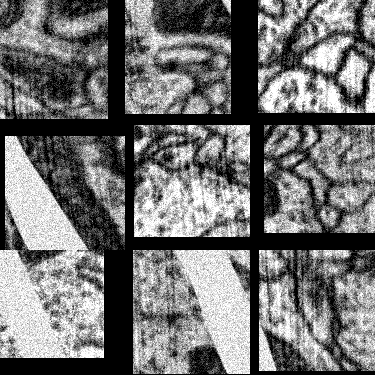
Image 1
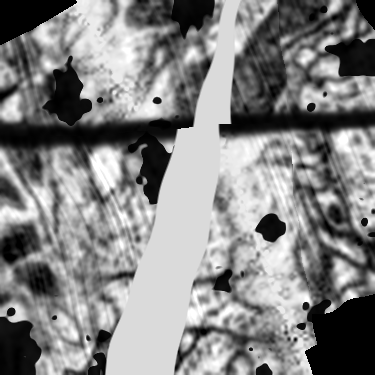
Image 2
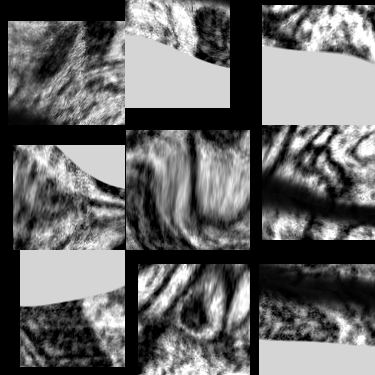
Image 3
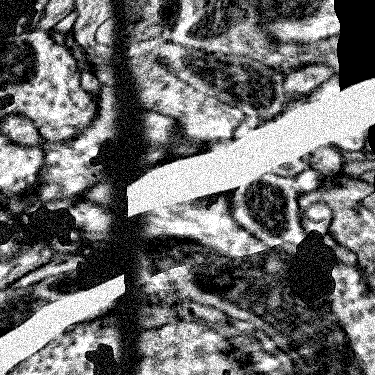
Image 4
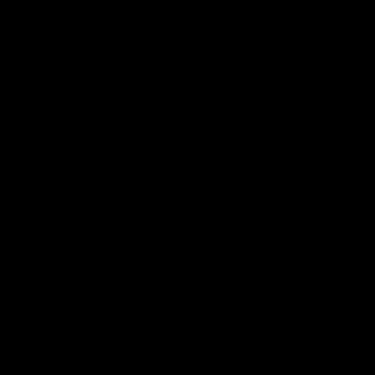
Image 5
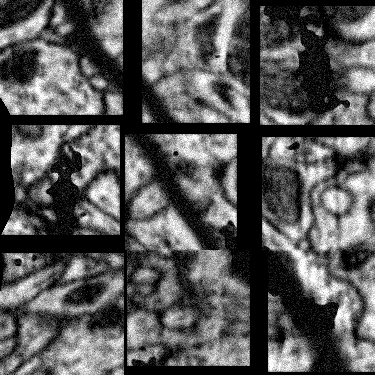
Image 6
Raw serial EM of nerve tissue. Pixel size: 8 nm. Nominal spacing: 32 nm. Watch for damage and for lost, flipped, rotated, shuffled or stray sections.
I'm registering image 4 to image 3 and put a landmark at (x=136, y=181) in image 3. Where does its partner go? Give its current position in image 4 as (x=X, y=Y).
(x=204, y=57)

